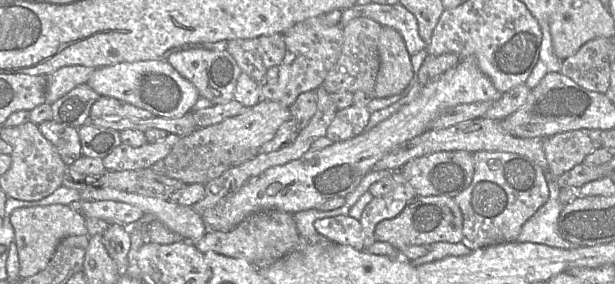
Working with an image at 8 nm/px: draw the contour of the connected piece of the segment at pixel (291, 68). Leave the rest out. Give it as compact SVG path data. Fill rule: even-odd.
M316 16L299 22L286 31L283 34L286 52L278 66L278 78L275 82L260 84L260 100L275 101L290 107L301 93L314 91L321 86L340 56L344 38L343 28L340 24L325 25L321 16Z

